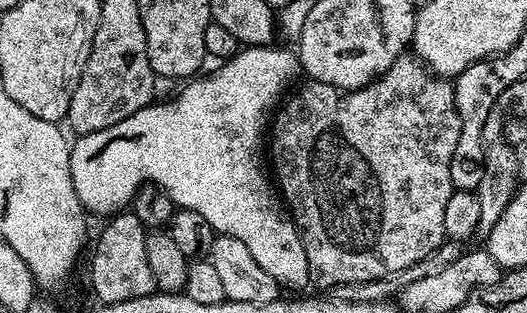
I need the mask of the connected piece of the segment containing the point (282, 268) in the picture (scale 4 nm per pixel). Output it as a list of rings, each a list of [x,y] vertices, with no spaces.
[[[277,44],[268,46],[250,46],[248,48],[238,49],[234,58],[222,61],[220,63],[221,70],[217,70],[214,74],[209,74],[206,78],[202,76],[194,77],[192,80],[186,81],[185,86],[178,92],[177,98],[173,98],[170,102],[154,101],[148,106],[144,106],[139,112],[135,112],[131,116],[127,116],[127,120],[119,120],[119,124],[115,124],[111,128],[103,128],[99,132],[91,132],[83,134],[72,139],[69,148],[69,163],[71,164],[71,180],[75,184],[75,192],[79,196],[82,206],[90,215],[105,214],[104,216],[112,216],[118,212],[124,211],[126,207],[132,203],[137,191],[142,186],[148,184],[161,189],[174,204],[174,207],[180,209],[191,209],[199,212],[205,220],[210,224],[213,231],[217,234],[226,234],[227,236],[235,236],[235,240],[243,240],[243,244],[247,244],[247,248],[251,252],[251,256],[255,256],[255,260],[263,269],[276,279],[278,287],[287,289],[289,292],[301,292],[306,285],[310,285],[309,265],[307,264],[307,256],[305,249],[301,243],[301,235],[296,226],[290,223],[290,215],[282,209],[283,202],[279,197],[278,191],[275,189],[274,183],[267,179],[261,178],[265,174],[265,170],[261,167],[261,154],[263,158],[263,134],[261,138],[261,129],[266,129],[267,118],[265,122],[265,114],[272,115],[275,107],[278,105],[279,99],[286,93],[285,85],[292,80],[296,74],[299,74],[299,58],[296,53],[293,54],[289,50],[280,50]]]

